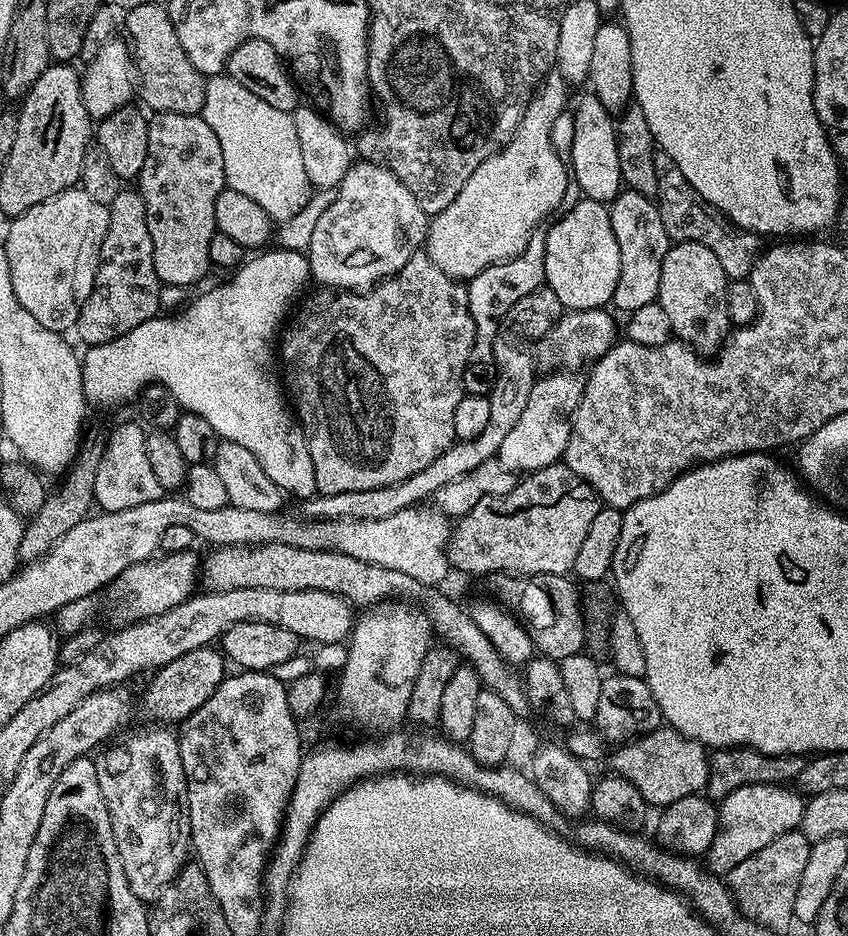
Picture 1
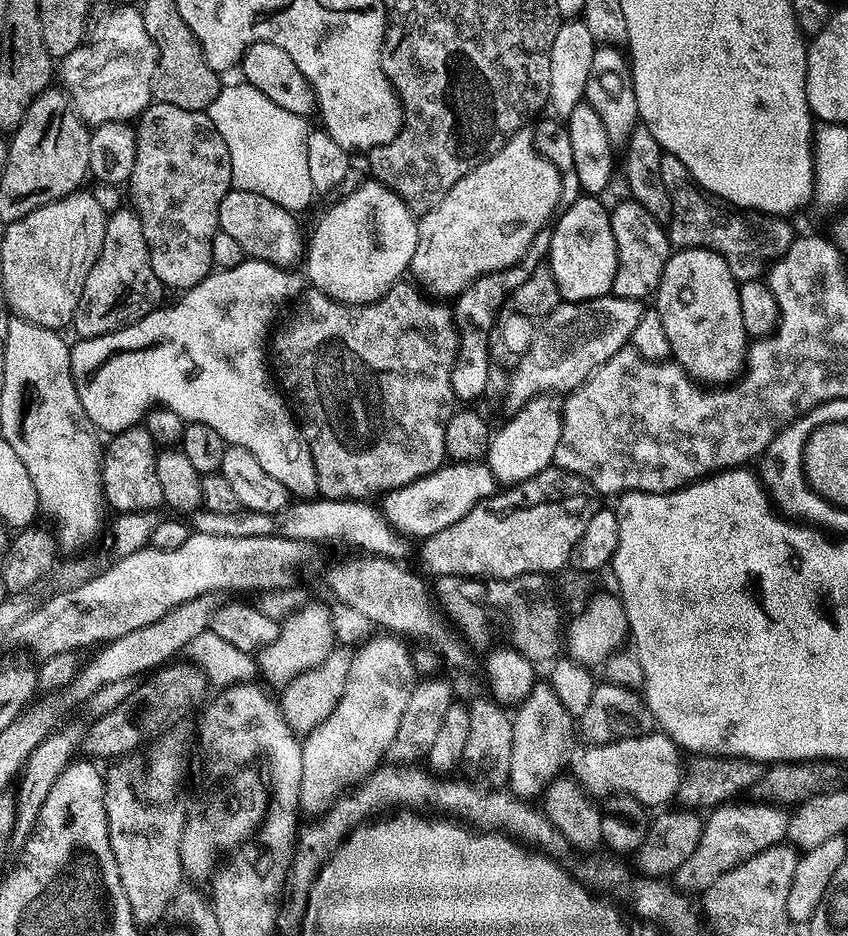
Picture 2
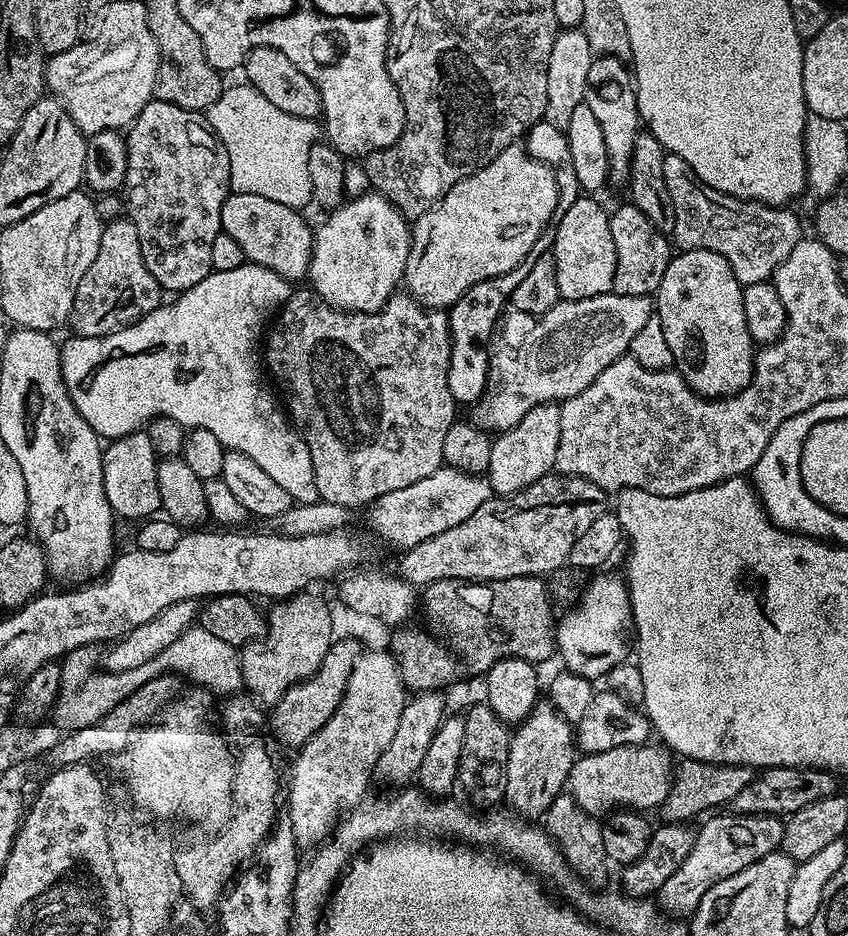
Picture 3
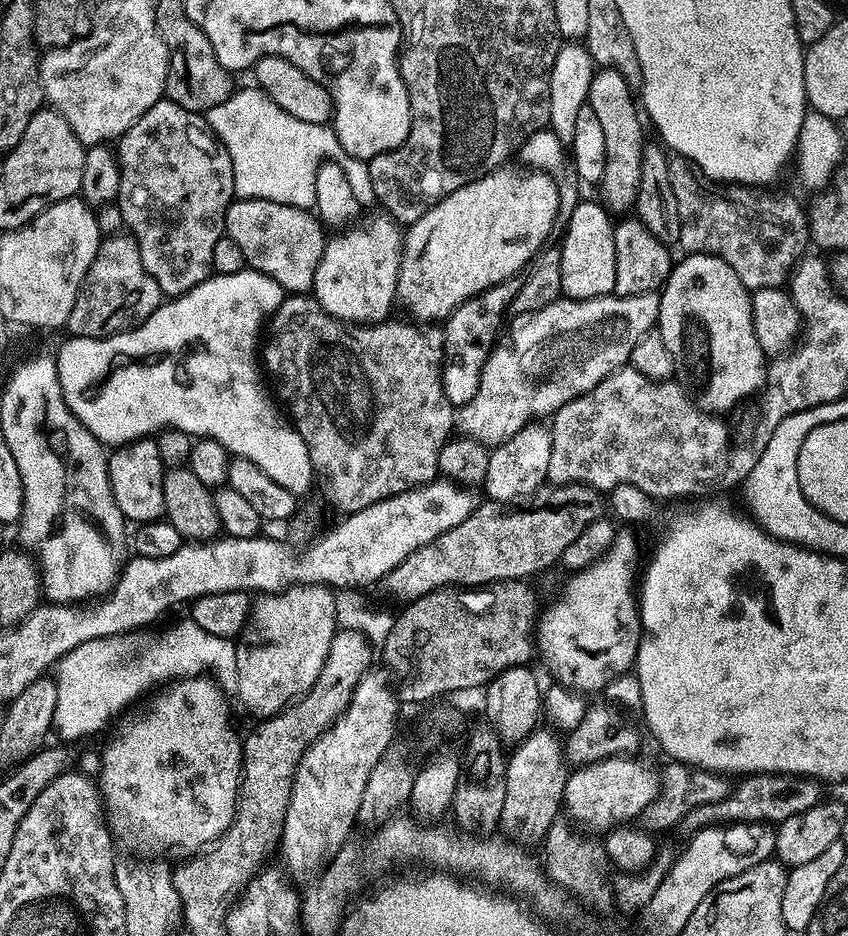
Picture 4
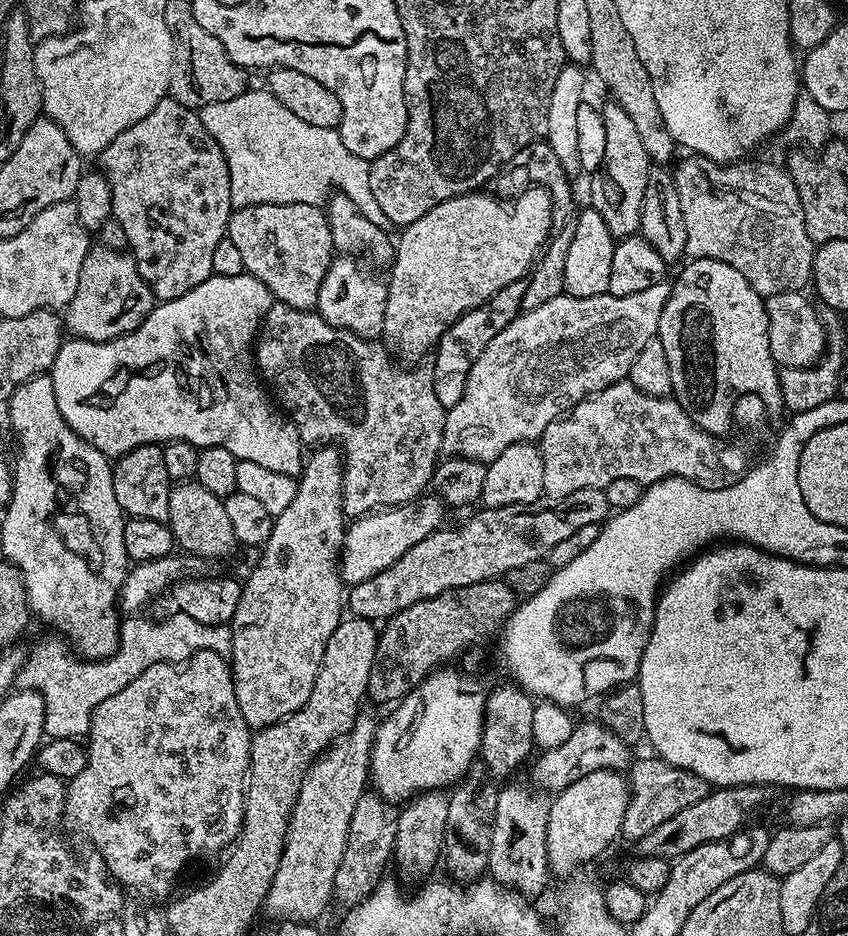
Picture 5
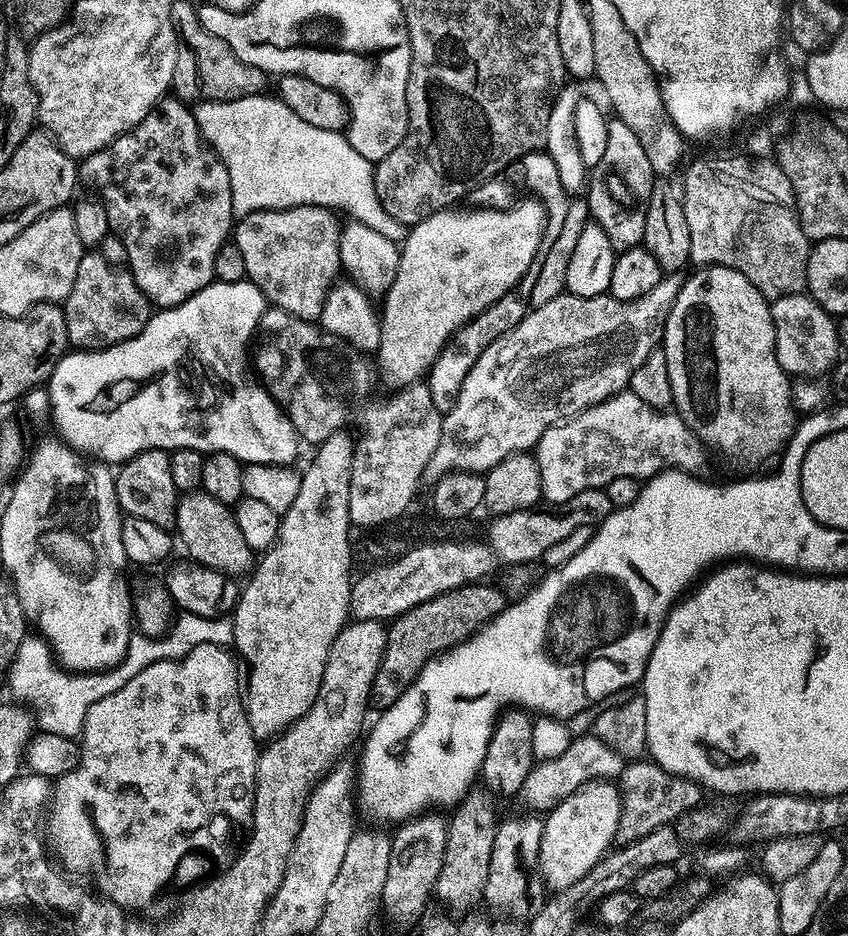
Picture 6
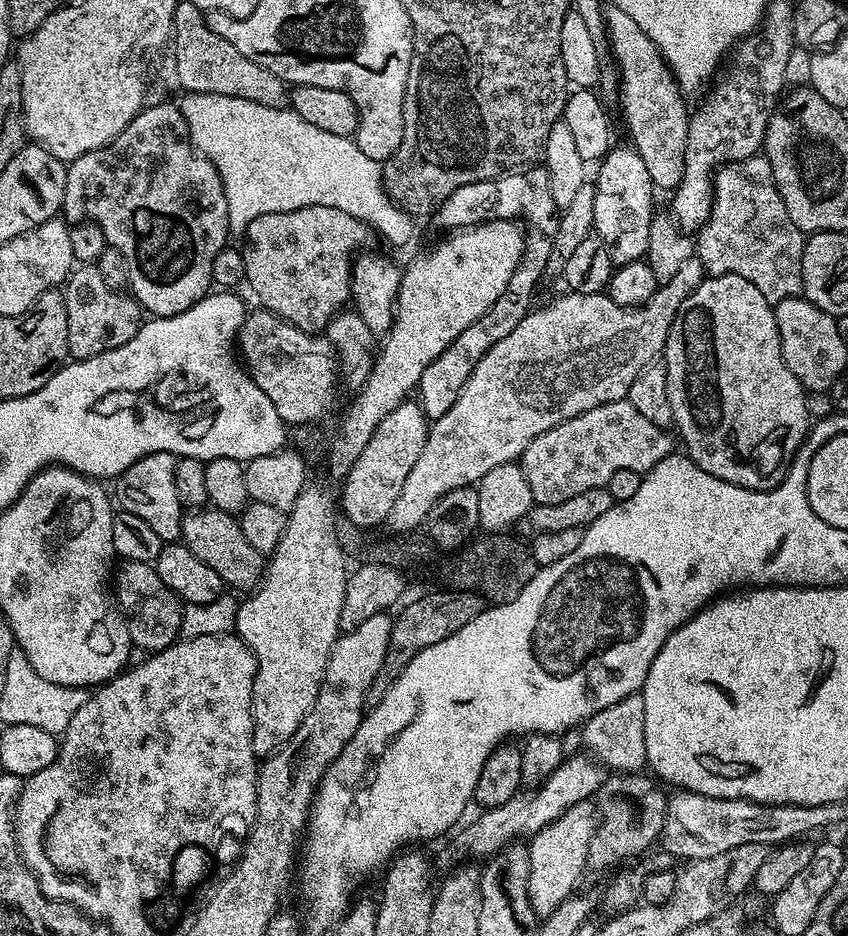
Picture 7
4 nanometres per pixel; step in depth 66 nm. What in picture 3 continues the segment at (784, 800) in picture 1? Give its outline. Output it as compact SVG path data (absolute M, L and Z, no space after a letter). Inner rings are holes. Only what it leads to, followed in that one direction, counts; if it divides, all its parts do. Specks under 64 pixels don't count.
M724 814L713 815L716 817L697 829L688 856L658 891L659 901L667 911L672 910L670 912L674 914L680 912L682 916L692 913L700 902L701 895L710 890L711 886L716 886L723 879L779 849L784 833L783 821L779 817L720 815Z

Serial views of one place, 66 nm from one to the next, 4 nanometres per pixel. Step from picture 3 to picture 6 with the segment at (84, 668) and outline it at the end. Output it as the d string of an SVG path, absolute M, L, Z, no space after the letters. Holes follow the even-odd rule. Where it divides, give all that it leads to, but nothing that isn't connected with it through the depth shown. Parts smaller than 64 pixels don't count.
M180 612L172 621L167 636L153 638L134 634L128 643L122 662L105 672L70 672L55 663L48 644L36 634L25 635L24 641L18 646L18 654L14 654L14 662L8 667L6 679L12 691L11 699L31 713L35 727L41 732L64 735L71 738L79 737L84 725L86 710L106 698L106 694L114 694L114 690L122 690L134 674L146 670L159 660L181 660L194 646L203 644L232 644L232 622L227 615L199 616L189 612Z

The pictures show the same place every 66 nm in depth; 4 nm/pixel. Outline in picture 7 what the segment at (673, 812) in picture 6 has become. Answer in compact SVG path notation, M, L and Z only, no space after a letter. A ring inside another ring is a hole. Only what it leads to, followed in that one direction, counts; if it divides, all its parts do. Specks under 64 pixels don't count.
M612 774L607 777L598 793L599 820L588 851L588 868L591 871L619 869L624 866L619 864L626 863L631 856L646 851L659 841L668 809L668 796L663 790L648 774Z

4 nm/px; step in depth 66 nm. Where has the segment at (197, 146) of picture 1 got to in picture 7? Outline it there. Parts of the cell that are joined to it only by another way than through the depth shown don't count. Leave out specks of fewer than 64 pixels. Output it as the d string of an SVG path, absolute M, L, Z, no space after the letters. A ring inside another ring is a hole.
M149 103L141 108L140 113L126 126L126 130L122 130L122 134L115 136L106 146L102 146L98 150L90 150L67 165L68 173L66 174L62 216L63 219L68 221L69 225L80 224L84 221L92 221L98 225L102 234L105 235L107 247L126 254L130 292L131 295L135 296L141 309L153 317L173 316L174 314L182 314L182 310L187 308L195 308L198 301L209 295L208 288L213 287L212 267L214 266L214 258L218 258L218 254L225 248L229 243L228 239L230 239L228 203L226 202L226 190L222 186L222 178L218 174L218 170L207 158L197 152L196 147L188 139L186 118L180 112L179 103L151 104Z

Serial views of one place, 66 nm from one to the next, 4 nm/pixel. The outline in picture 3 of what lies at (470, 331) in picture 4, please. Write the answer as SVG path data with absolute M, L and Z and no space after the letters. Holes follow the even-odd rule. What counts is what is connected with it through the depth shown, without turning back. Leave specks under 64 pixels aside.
M517 270L515 272L507 272L506 274L498 274L494 278L478 282L474 286L470 286L470 290L466 290L466 294L462 298L458 298L458 302L453 304L451 308L447 309L448 329L452 335L452 353L450 354L450 366L448 367L448 381L450 382L450 394L454 399L456 399L457 405L464 406L464 404L468 404L468 406L475 406L475 404L477 404L477 402L484 397L484 393L488 388L488 374L490 371L490 360L488 364L488 343L490 343L492 340L492 331L495 330L496 323L498 323L500 320L500 315L503 314L504 308L506 312L506 305L509 303L509 301L511 301L514 290L518 290L518 286L522 282L523 277L523 271Z

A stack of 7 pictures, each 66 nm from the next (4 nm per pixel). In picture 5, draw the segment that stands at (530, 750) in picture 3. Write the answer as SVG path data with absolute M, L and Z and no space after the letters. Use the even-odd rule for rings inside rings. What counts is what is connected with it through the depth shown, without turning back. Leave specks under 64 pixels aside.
M508 782L500 788L496 803L496 816L492 819L490 831L490 854L487 875L497 884L520 892L527 898L542 895L549 887L550 869L546 850L546 830L548 829L548 807L550 800L543 791L524 784Z

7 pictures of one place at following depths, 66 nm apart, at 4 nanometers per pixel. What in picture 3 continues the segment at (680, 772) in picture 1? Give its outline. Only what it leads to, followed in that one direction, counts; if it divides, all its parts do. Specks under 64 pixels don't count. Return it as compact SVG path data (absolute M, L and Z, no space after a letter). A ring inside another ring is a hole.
M654 744L618 746L614 750L590 752L573 759L567 791L589 817L603 817L617 806L628 810L659 809L672 789L674 760L667 747L655 748Z

